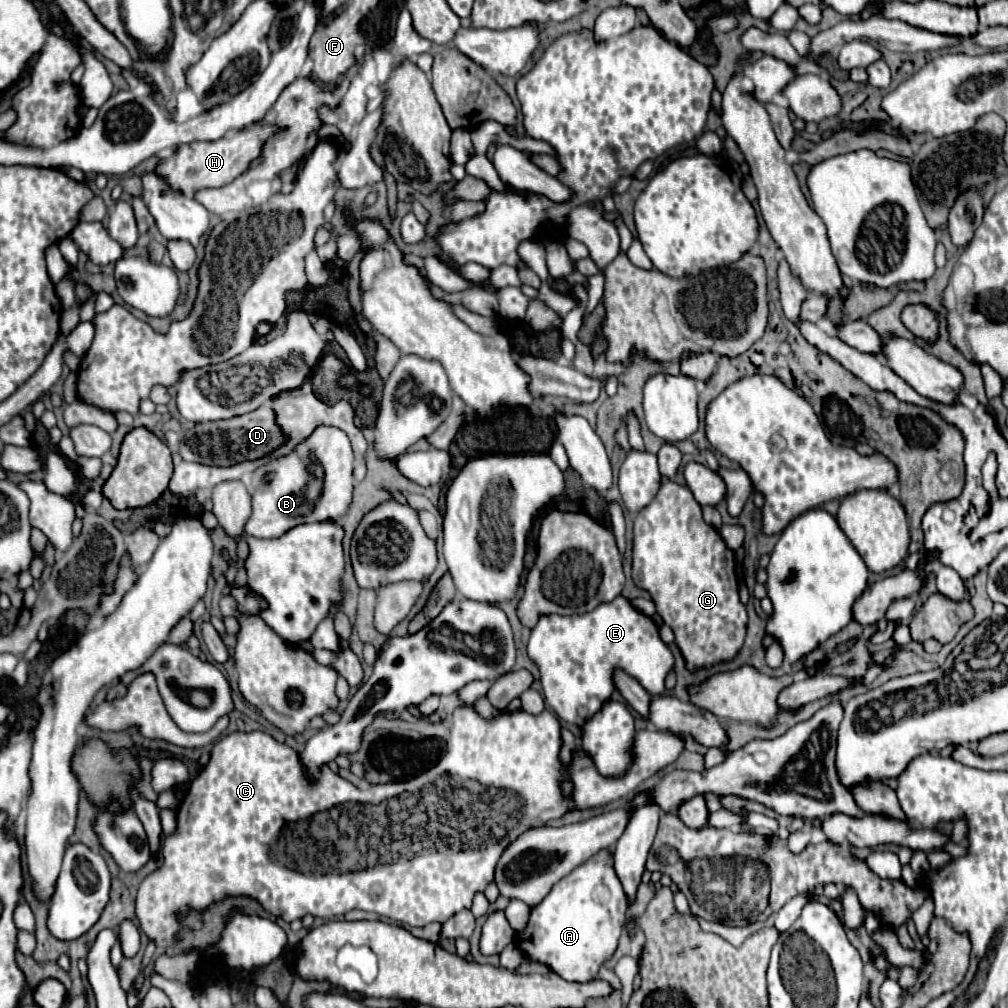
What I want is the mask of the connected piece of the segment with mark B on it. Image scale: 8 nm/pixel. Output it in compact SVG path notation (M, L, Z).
M319 426L289 458L273 460L255 470L253 488L253 514L245 524L249 536L279 538L301 524L341 520L349 510L353 492L353 450L347 434L333 426Z

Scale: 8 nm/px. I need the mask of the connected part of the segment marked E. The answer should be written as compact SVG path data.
M617 596L613 602L603 602L595 610L581 616L559 616L559 614L541 616L539 624L531 630L527 654L539 668L541 674L539 680L543 686L545 702L555 710L555 714L561 720L577 726L583 726L583 722L587 722L591 714L597 714L603 708L603 702L611 700L611 694L615 692L615 680L613 680L615 670L627 672L631 678L639 680L641 686L651 696L659 696L665 692L663 682L667 672L673 668L673 654L659 638L653 620L643 612L639 612L637 608L633 608L633 604L623 596Z

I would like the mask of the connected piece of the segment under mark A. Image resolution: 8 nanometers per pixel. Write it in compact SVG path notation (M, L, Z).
M599 850L587 862L563 876L539 906L531 908L527 926L515 934L515 944L525 958L543 962L571 982L589 982L617 950L627 914L627 900L613 866L613 852Z

